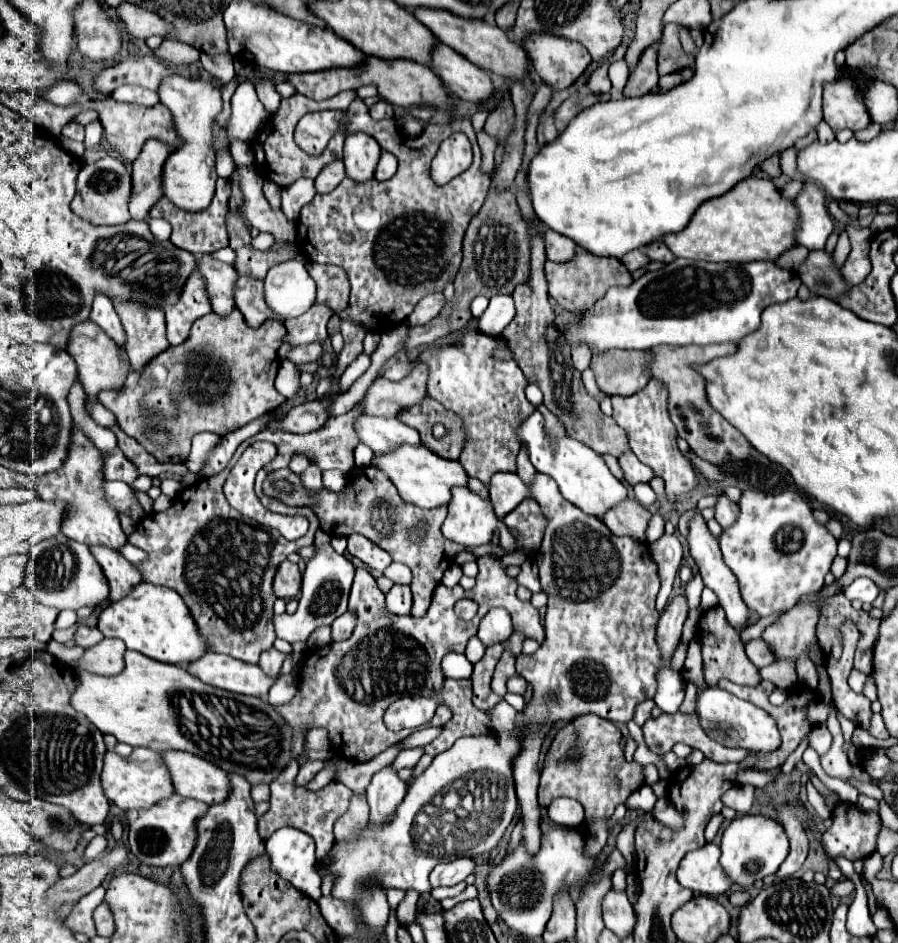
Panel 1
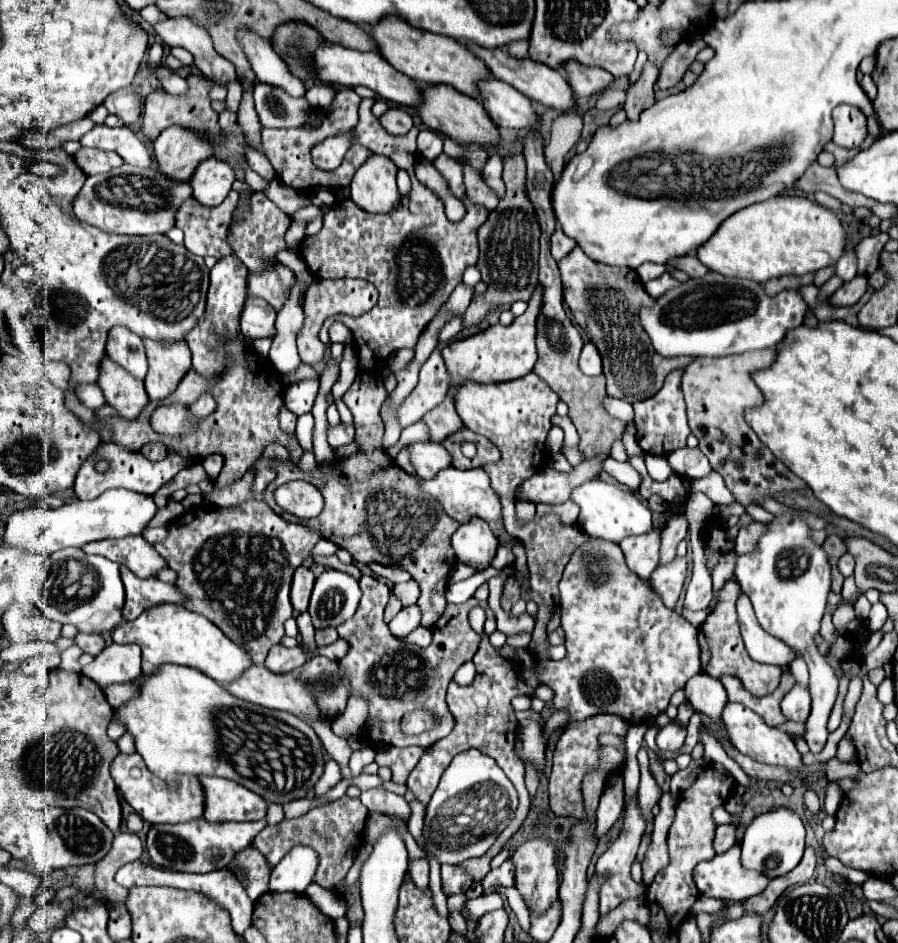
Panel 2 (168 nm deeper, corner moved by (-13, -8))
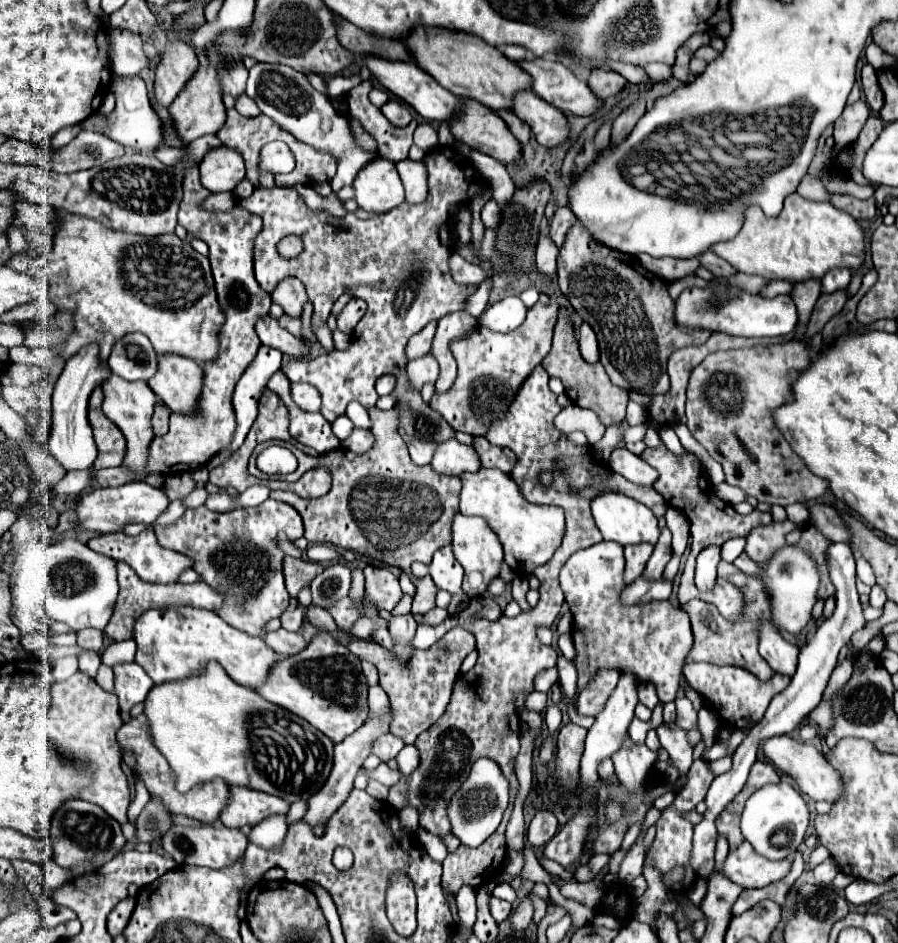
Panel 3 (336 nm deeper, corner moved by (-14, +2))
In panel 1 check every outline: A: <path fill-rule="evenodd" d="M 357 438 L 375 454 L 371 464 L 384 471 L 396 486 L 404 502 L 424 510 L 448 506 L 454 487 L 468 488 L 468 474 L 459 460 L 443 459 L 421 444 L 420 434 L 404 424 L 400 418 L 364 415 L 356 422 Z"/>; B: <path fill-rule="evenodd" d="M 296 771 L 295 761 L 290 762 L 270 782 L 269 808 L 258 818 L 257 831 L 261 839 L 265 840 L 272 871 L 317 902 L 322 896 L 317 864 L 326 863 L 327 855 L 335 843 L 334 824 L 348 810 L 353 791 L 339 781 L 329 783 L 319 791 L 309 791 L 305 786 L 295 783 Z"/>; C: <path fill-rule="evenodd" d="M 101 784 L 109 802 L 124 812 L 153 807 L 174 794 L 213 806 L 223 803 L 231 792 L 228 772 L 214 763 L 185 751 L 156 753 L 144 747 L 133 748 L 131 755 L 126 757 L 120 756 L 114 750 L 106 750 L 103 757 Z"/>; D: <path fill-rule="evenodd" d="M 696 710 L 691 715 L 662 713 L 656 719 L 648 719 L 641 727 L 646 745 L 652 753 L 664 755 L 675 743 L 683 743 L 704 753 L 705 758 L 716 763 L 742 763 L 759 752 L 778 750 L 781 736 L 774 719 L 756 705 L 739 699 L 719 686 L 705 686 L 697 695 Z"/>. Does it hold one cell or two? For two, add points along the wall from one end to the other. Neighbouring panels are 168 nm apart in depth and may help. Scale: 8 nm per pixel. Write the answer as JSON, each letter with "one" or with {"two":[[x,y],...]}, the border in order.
{"A":{"two":[[421,444],[412,445],[405,443],[392,451],[375,456]]},"B":{"two":[[265,840],[282,826],[297,828],[305,832],[313,840],[317,863]]},"C":{"two":[[161,753],[161,757],[169,770],[176,793]]},"D":{"two":[[695,711],[701,727],[717,742],[726,746],[747,748],[757,753]]}}

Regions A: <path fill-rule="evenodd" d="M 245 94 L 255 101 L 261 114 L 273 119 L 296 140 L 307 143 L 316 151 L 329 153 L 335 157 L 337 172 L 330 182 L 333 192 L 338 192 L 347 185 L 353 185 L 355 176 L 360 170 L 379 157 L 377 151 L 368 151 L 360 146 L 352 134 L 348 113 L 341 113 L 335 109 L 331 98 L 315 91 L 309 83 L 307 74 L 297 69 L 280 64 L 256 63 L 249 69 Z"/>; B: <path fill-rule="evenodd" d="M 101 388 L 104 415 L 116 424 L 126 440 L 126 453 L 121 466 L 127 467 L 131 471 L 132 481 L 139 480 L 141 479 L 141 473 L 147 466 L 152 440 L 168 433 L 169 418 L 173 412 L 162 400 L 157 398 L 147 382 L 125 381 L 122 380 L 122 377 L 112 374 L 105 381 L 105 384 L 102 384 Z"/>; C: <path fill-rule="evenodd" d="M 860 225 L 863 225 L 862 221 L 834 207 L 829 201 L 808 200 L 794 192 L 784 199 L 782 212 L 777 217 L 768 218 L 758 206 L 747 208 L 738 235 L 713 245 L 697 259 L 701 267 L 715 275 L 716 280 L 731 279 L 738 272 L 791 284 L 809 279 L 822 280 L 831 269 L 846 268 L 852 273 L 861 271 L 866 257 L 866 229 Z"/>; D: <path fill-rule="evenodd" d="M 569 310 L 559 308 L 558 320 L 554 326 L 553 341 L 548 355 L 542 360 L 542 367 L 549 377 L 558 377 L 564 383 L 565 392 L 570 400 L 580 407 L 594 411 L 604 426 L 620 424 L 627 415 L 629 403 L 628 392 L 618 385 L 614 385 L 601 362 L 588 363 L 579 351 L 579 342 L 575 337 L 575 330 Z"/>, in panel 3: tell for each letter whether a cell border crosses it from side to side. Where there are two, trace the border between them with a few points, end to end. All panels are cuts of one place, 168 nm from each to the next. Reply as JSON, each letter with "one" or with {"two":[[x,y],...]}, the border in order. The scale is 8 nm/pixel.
{"A":"one","B":{"two":[[158,399],[150,420],[155,436]]},"C":{"two":[[711,250],[727,260],[739,271]]},"D":"one"}

